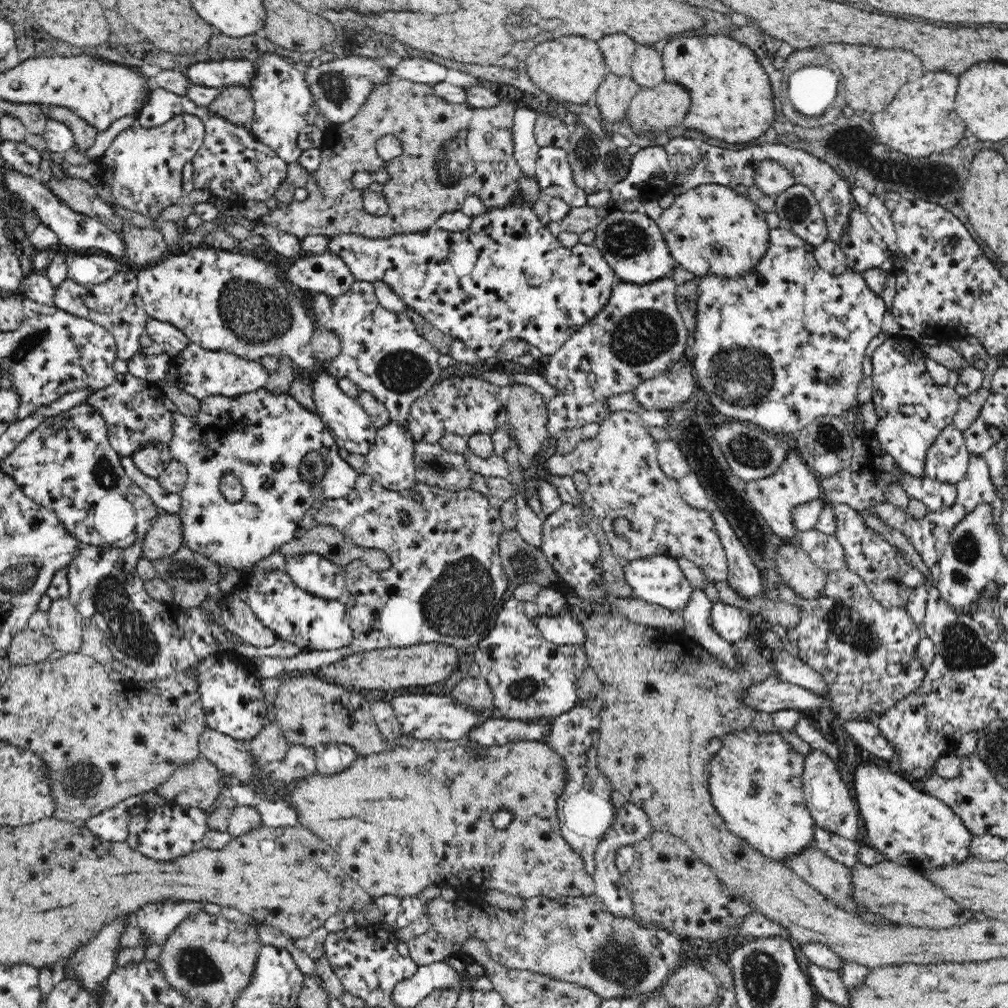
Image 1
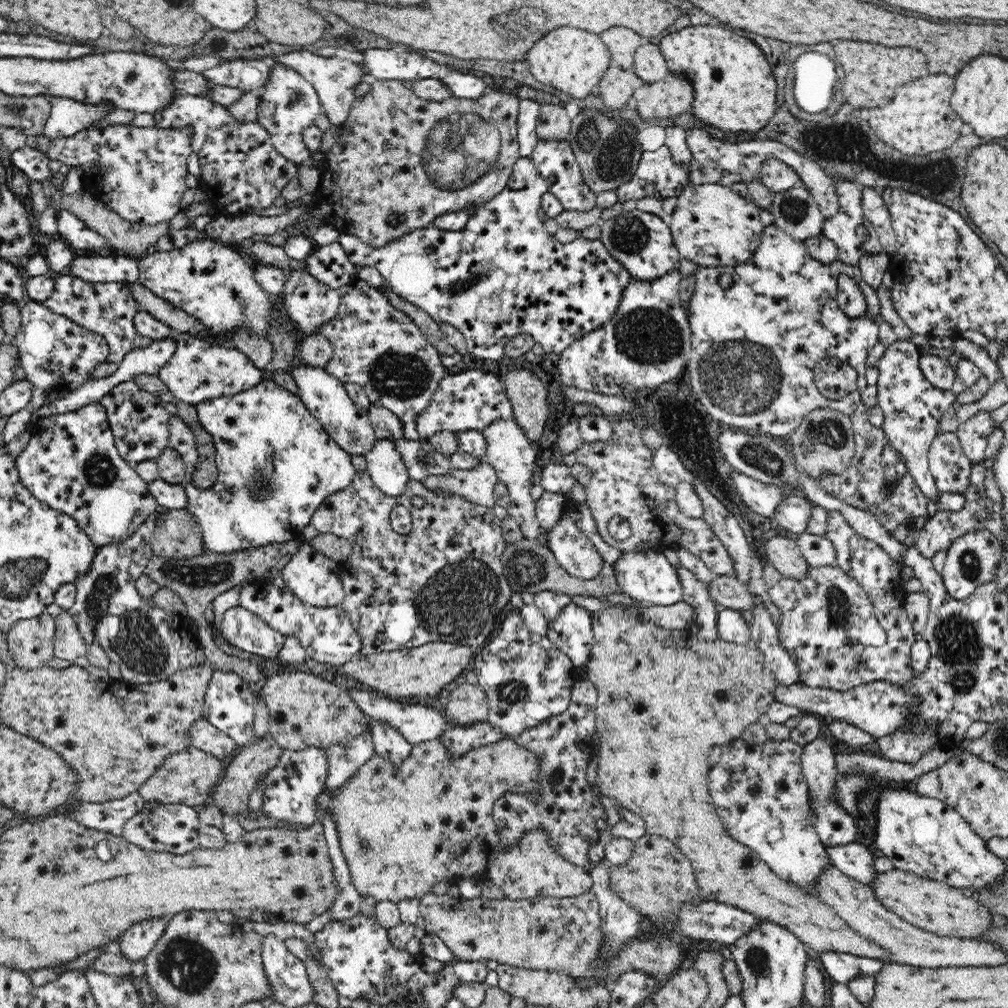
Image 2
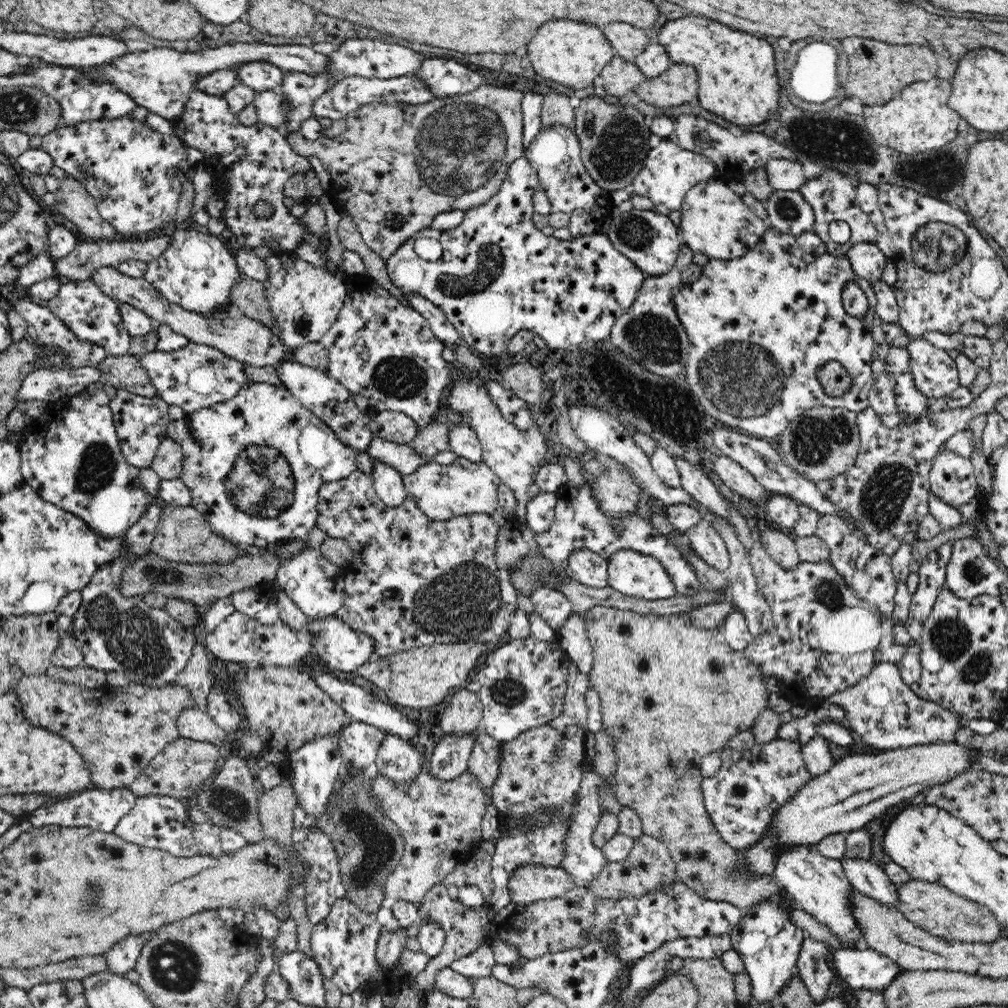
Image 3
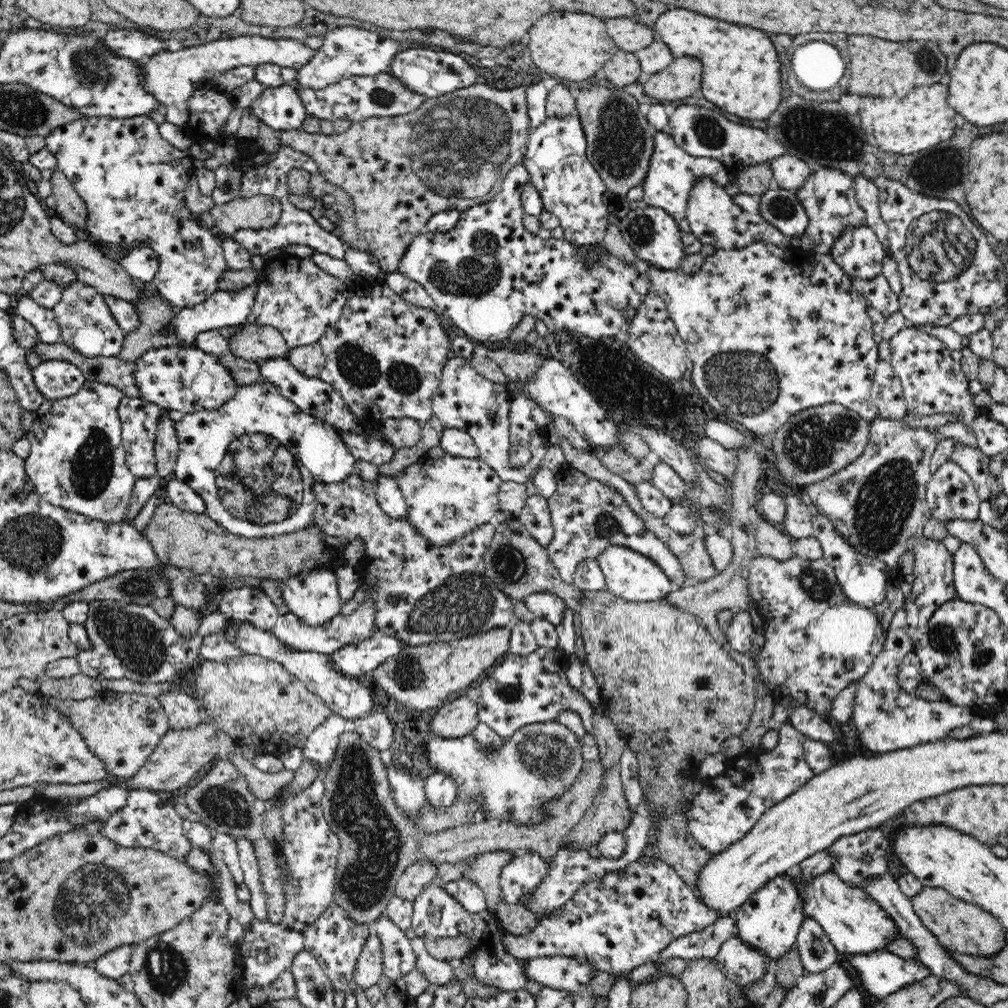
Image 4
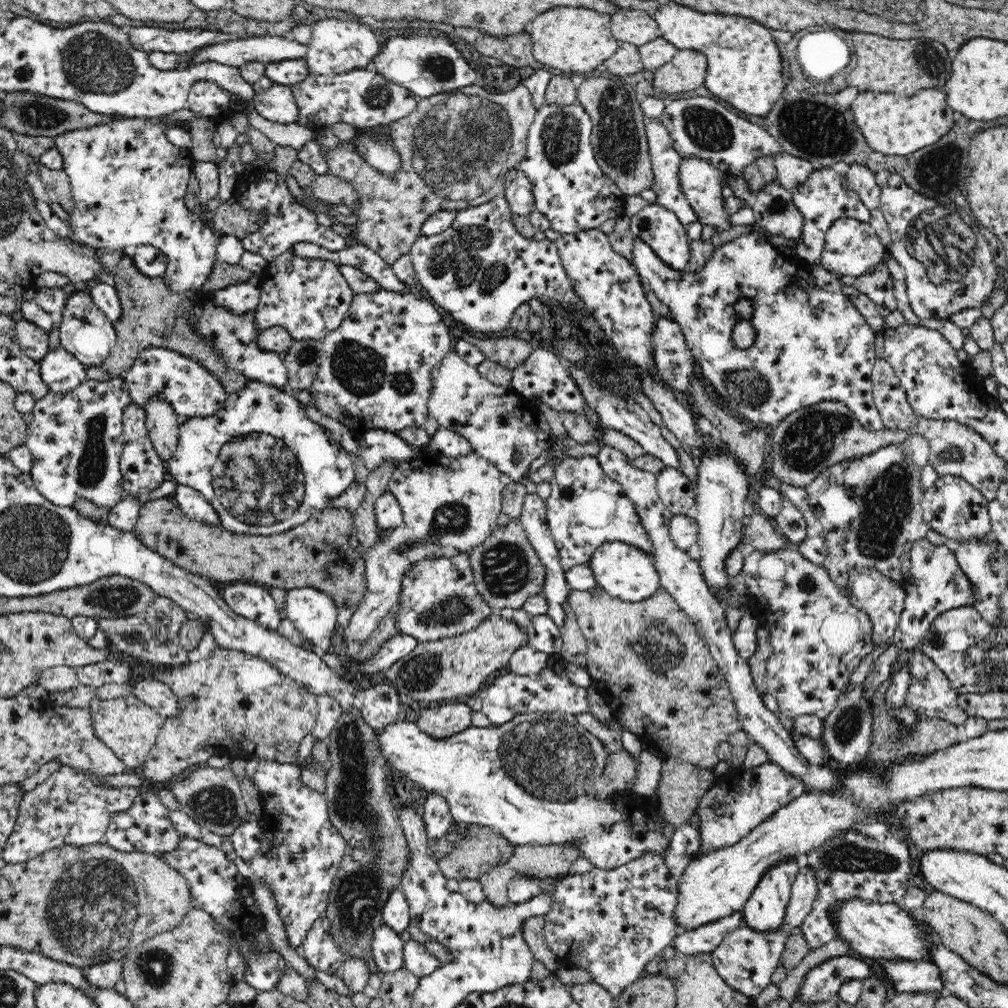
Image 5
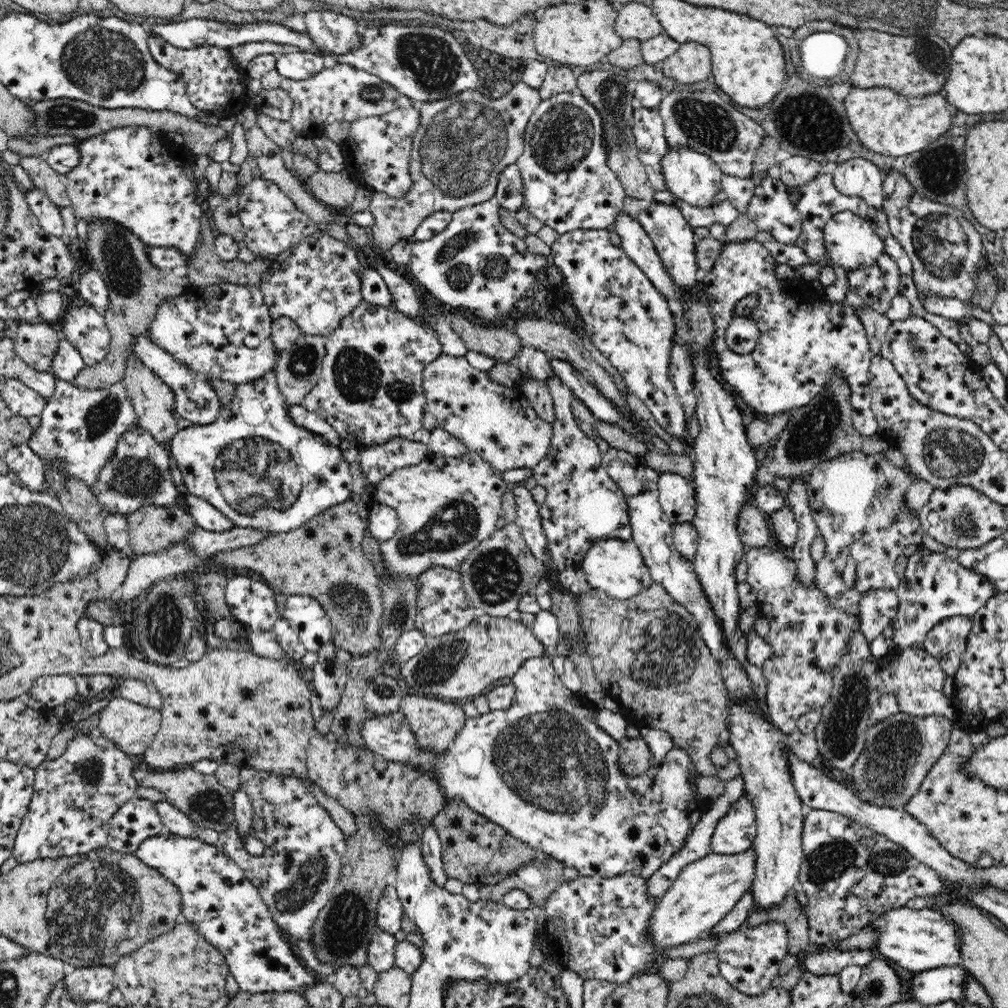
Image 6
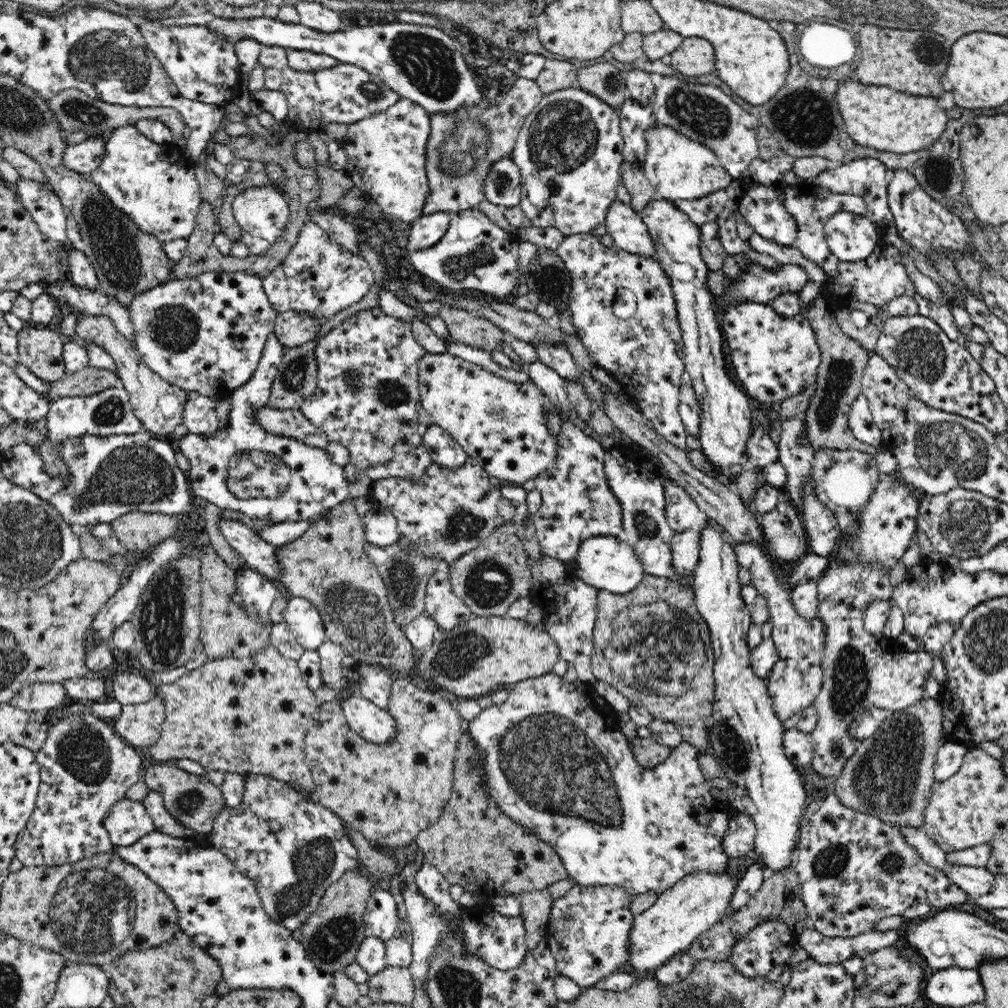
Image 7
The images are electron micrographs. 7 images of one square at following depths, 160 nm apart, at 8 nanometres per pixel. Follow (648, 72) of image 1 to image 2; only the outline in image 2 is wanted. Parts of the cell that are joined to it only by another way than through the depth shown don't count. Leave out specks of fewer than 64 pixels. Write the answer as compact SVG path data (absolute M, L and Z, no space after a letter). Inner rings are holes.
M651 42L637 48L632 70L645 83L659 81L669 73L660 47Z

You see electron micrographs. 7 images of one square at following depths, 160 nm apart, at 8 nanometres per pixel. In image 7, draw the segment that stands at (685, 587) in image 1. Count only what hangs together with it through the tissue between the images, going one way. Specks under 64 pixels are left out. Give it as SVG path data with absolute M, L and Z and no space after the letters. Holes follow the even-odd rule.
M598 535L587 538L579 546L575 556L579 579L594 588L602 589L612 594L626 594L634 590L644 580L642 563L638 560L634 549L625 539Z

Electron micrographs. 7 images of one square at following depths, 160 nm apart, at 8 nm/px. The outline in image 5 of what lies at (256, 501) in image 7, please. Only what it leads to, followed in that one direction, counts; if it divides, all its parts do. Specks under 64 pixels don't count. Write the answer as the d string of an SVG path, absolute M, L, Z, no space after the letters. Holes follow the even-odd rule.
M249 380L243 389L229 395L222 410L218 410L208 417L188 417L188 420L179 426L178 444L173 457L165 464L165 470L168 471L168 478L177 482L178 485L186 485L200 492L216 509L218 520L225 529L236 534L268 536L292 530L295 526L305 523L312 515L317 515L321 510L327 509L330 506L330 498L342 494L355 481L353 457L353 454L333 438L328 429L310 420L298 399L282 392L278 387Z

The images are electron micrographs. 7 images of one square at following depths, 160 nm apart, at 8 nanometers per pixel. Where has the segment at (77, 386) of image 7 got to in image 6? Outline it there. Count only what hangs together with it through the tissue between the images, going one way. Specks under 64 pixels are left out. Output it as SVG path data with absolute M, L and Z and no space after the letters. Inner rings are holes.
M94 221L89 224L82 252L108 285L110 306L102 314L106 317L111 341L105 360L95 367L85 367L80 371L72 380L74 386L103 388L124 380L135 338L149 338L150 324L158 314L158 307L162 307L164 302L172 302L191 289L192 284L187 276L176 277L172 269L156 269L148 259L148 248L130 229L114 221Z

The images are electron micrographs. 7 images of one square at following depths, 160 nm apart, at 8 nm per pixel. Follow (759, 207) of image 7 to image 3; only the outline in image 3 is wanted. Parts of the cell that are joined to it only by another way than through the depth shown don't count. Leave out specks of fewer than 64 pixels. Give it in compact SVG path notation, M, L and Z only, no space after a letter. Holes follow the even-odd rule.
M799 190L774 191L763 202L763 206L768 212L767 224L781 230L784 234L790 233L797 237L805 232L812 231L814 228L815 212Z

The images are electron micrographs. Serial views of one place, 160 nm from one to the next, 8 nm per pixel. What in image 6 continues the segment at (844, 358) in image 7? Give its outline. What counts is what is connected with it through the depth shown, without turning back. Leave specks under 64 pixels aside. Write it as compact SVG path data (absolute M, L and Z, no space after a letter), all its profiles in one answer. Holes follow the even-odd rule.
M836 375L806 406L791 412L787 428L782 430L774 442L772 462L756 471L756 486L773 484L776 478L806 483L818 463L832 460L841 454L856 451L867 455L885 453L890 445L878 433L872 437L858 433L851 413L850 387L842 375Z

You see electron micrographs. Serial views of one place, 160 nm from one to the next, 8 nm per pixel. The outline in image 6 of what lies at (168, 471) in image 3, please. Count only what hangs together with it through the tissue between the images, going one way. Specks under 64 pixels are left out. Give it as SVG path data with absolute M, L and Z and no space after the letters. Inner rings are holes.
M133 353L128 358L128 368L126 368L123 381L136 413L136 423L142 426L142 429L145 429L160 445L168 449L171 440L179 432L177 424L179 414L175 409L172 389L158 375L154 375L152 371L145 368Z

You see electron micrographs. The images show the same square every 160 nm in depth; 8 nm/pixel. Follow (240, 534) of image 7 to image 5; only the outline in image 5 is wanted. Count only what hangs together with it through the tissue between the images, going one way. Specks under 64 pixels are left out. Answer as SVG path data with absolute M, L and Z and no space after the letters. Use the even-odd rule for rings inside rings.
M177 485L173 493L178 506L191 519L205 522L206 524L219 523L216 509L194 488L186 485Z

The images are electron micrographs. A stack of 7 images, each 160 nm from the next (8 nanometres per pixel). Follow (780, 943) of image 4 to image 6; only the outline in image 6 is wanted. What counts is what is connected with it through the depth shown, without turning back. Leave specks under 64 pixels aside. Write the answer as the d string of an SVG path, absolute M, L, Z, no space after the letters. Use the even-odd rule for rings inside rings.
M756 699L749 705L734 702L730 702L730 705L730 716L727 720L730 737L727 750L729 754L738 758L744 781L746 781L746 793L752 799L754 811L756 811L757 834L753 843L756 866L755 877L749 892L753 897L754 910L768 912L780 906L786 900L786 896L798 887L800 867L803 863L802 832L806 809L791 780L788 755L784 753L786 734L780 732L778 727L768 719L768 712L765 711L766 704Z

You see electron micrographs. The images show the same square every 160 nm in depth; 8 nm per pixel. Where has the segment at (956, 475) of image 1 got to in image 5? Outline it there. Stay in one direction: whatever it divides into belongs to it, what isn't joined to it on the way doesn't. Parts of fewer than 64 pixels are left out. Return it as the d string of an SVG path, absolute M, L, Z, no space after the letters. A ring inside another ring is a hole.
M951 474L939 476L934 484L926 488L922 499L923 517L932 530L958 540L968 542L974 536L980 538L992 531L988 520L988 501L984 495L964 478Z

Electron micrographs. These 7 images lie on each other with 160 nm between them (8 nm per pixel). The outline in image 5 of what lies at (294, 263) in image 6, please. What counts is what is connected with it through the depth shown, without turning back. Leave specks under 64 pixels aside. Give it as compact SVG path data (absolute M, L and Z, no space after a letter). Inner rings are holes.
M290 251L269 261L266 268L258 274L261 294L258 307L253 314L257 331L282 326L295 342L306 339L321 340L326 334L336 330L348 315L354 296L344 275L338 270L338 266L338 263L331 260L300 258Z

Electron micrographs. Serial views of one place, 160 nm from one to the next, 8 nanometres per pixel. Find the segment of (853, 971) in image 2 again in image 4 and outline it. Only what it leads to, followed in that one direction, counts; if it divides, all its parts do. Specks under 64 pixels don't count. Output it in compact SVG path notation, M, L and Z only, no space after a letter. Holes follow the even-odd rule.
M886 950L866 953L846 953L844 960L856 970L860 988L883 1000L888 994L906 984L918 982L931 974L931 970L916 959L900 958Z

